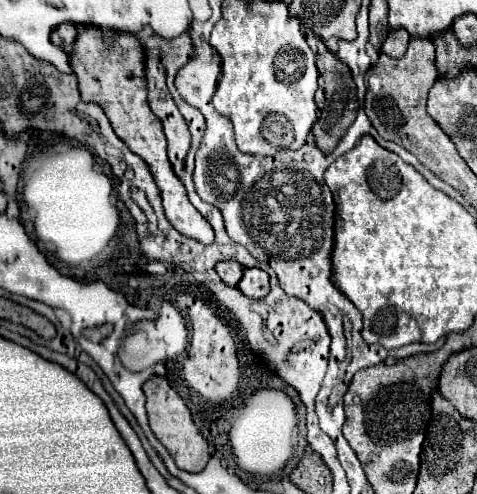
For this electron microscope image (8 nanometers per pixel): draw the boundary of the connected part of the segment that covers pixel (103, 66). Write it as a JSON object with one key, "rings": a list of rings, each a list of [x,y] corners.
{"rings":[[[77,26],[81,34],[77,34],[73,52],[69,58],[73,74],[79,78],[79,92],[85,102],[95,102],[103,108],[107,114],[115,134],[127,144],[127,148],[141,156],[151,172],[153,178],[161,190],[163,196],[163,208],[165,216],[171,222],[171,226],[189,236],[195,238],[201,244],[211,244],[213,232],[207,220],[199,216],[199,212],[189,204],[187,192],[181,184],[181,180],[175,176],[171,162],[167,158],[167,142],[163,134],[161,120],[151,112],[147,104],[147,78],[145,78],[145,50],[141,42],[133,34],[119,34],[111,44],[103,42],[99,36],[99,28],[91,26]]]}

